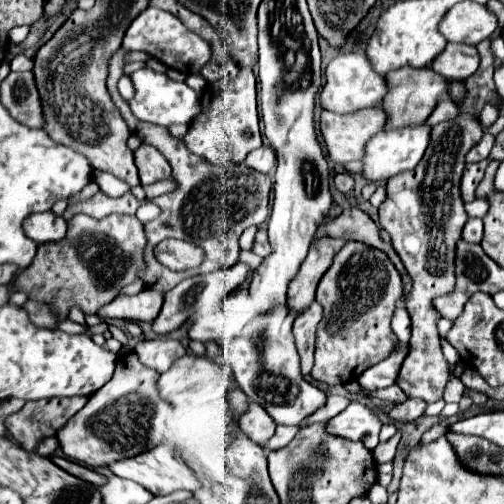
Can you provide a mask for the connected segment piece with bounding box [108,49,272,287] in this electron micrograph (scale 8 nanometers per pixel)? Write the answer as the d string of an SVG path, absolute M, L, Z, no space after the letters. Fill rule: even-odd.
M118 49L112 59L110 59L110 67L108 67L108 91L112 95L114 105L120 109L124 121L130 127L130 133L134 133L136 137L140 137L144 143L154 145L170 163L172 167L172 179L176 181L176 189L170 193L164 193L156 199L152 199L158 207L160 207L160 217L156 217L150 223L144 223L144 231L146 231L146 249L144 249L144 269L140 271L140 279L152 287L162 279L164 273L164 265L160 265L154 259L154 245L160 243L166 237L178 237L178 239L188 239L196 245L200 245L206 253L206 259L200 267L196 269L186 269L186 271L178 271L176 273L176 283L200 275L200 273L212 273L218 269L228 269L232 265L238 263L240 257L240 245L238 239L244 233L244 229L248 229L250 225L260 225L268 219L268 195L272 189L272 177L258 173L242 163L228 163L226 167L208 163L206 159L190 153L186 149L184 143L178 143L176 137L172 137L168 133L166 127L158 127L154 123L146 123L140 121L132 115L128 103L120 97L116 83L118 79L124 75L122 67L124 67L124 49Z

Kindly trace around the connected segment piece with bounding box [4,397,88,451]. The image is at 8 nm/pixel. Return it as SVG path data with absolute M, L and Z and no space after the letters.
M54 397L29 401L24 403L20 411L8 415L4 419L4 425L12 439L16 439L26 451L34 451L34 447L44 437L56 435L56 431L72 415L76 415L86 401L86 397Z

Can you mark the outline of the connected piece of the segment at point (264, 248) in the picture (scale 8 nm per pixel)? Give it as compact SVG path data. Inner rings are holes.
M266 225L258 227L258 233L256 233L256 241L254 241L254 249L252 251L256 255L260 255L260 257L266 257L272 251L272 247L268 243L268 235L266 235Z

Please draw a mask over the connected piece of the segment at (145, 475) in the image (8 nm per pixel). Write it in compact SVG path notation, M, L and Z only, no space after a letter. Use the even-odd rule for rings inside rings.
M158 445L146 453L140 453L136 457L130 457L130 459L122 459L118 463L112 463L108 467L114 475L118 477L124 477L124 479L130 479L130 481L136 481L138 485L142 485L146 491L150 491L152 495L168 495L172 491L178 491L178 489L186 489L186 491L194 491L200 487L194 471L184 465L176 453L168 447L168 445Z

